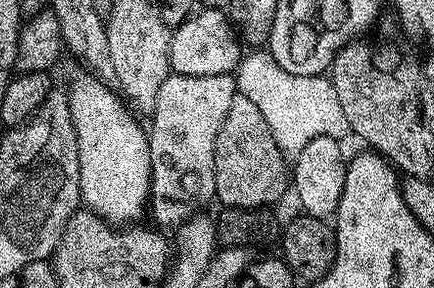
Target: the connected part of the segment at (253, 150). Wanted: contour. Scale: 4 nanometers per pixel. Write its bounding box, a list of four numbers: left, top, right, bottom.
[212,94,288,208]

